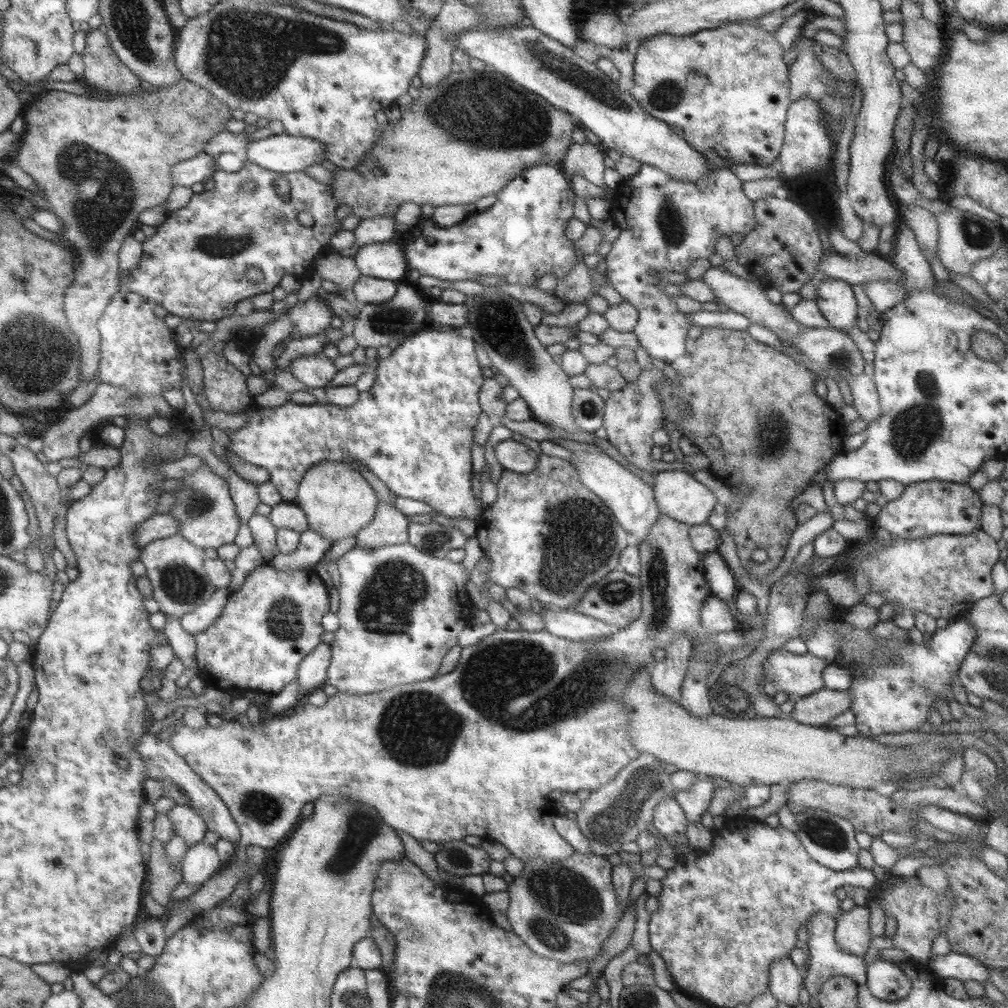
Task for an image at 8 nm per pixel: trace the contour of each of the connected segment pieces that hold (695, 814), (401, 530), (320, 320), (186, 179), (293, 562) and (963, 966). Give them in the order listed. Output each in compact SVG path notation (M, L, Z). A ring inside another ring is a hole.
M699 775L695 777L695 781L691 783L691 787L687 788L687 790L674 792L673 797L683 809L688 824L695 826L695 824L701 822L701 814L706 812L709 800L711 800L711 794L713 794L715 788L711 777Z
M379 502L376 504L372 520L355 535L358 547L379 547L408 543L407 517L392 505Z
M320 291L304 302L297 302L284 313L293 324L292 331L297 332L300 339L323 333L329 328L332 318L331 310L327 308Z
M196 154L187 160L173 165L171 169L171 182L174 186L187 186L197 184L201 180L208 179L212 175L213 168L219 168L215 164L215 158L209 154Z
M308 529L300 533L299 543L293 552L277 552L268 563L279 571L314 568L331 545L331 539L322 538Z
M950 951L945 956L931 956L927 966L939 981L953 978L961 982L975 980L981 983L987 982L988 978L987 967L980 964L976 958L957 952Z

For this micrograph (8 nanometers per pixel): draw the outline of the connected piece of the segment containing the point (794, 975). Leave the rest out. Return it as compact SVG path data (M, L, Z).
M788 956L775 960L768 969L768 990L773 997L789 1007L798 1003L801 971L791 963Z

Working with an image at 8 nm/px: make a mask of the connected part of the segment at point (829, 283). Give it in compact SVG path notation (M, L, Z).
M830 279L819 283L815 304L822 317L834 329L849 332L855 325L857 304L848 282Z

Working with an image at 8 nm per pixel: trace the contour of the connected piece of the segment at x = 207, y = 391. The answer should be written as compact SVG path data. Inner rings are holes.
M208 349L200 358L202 386L207 402L213 411L235 414L252 402L245 385L245 376L221 355Z

